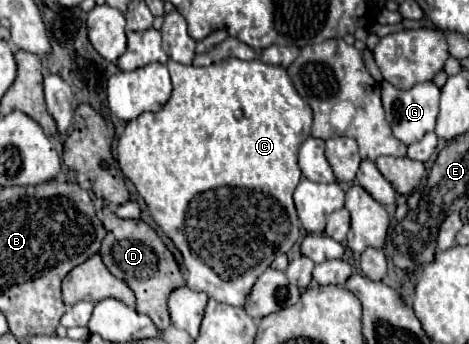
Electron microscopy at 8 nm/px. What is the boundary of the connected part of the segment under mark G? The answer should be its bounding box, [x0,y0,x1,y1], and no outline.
[382,82,440,144]

